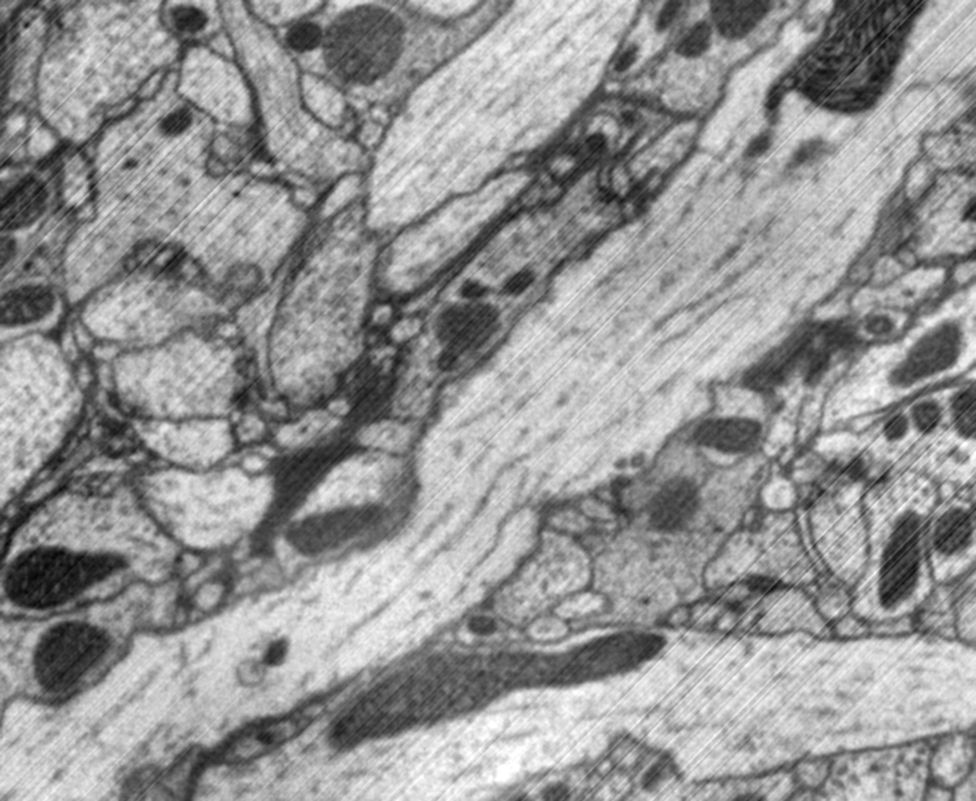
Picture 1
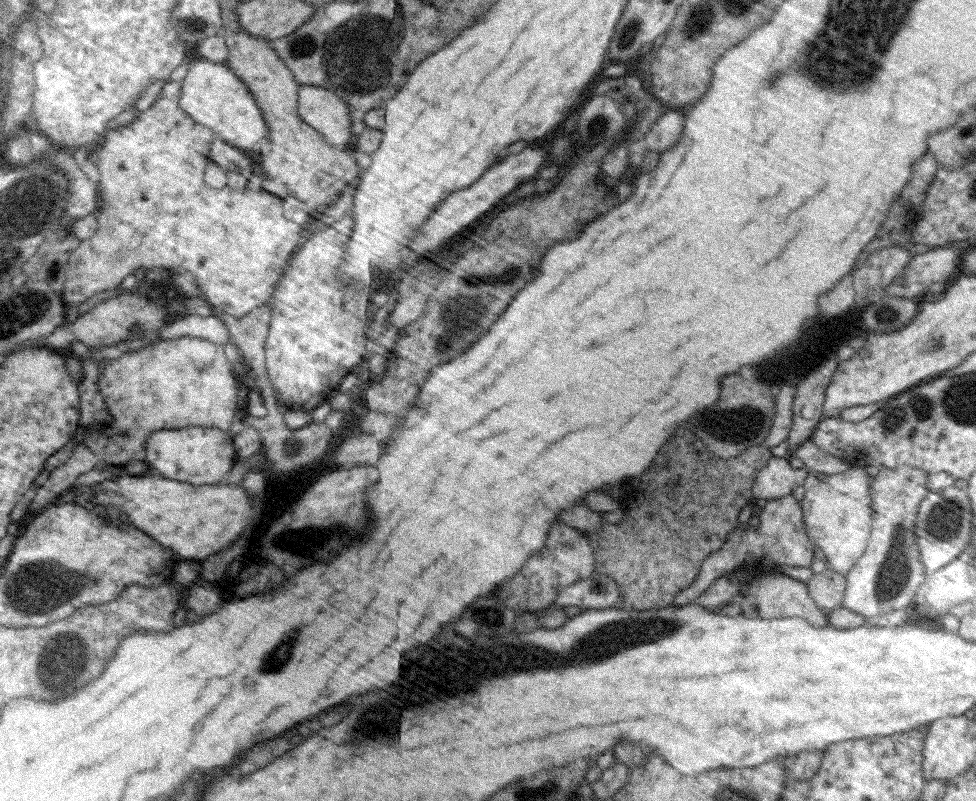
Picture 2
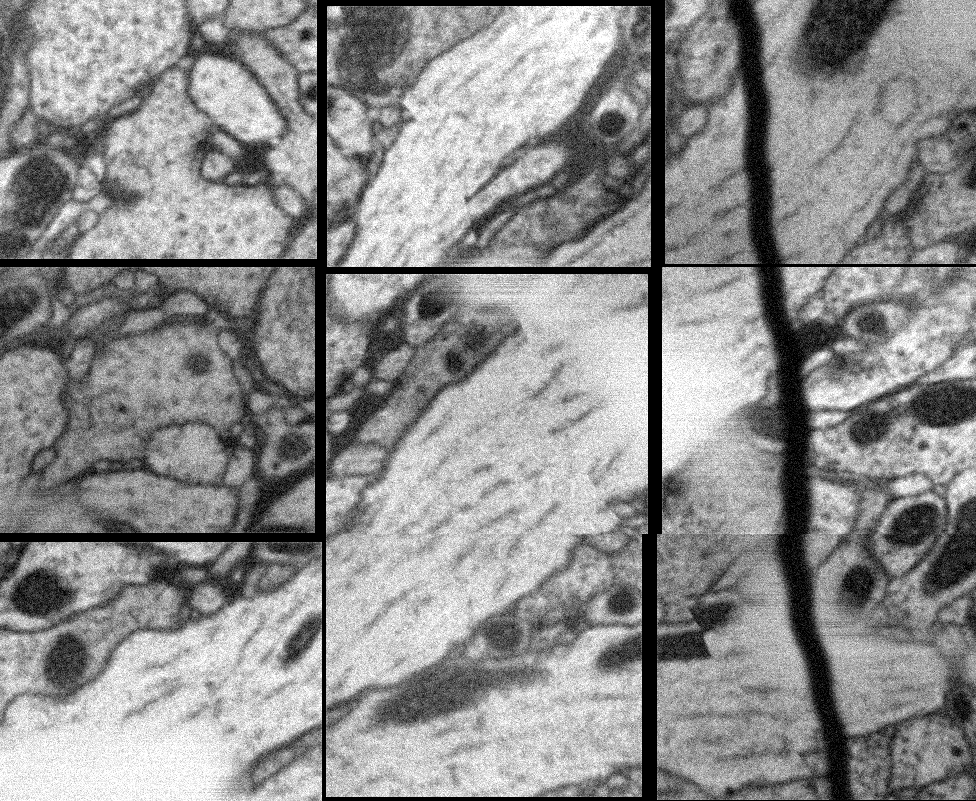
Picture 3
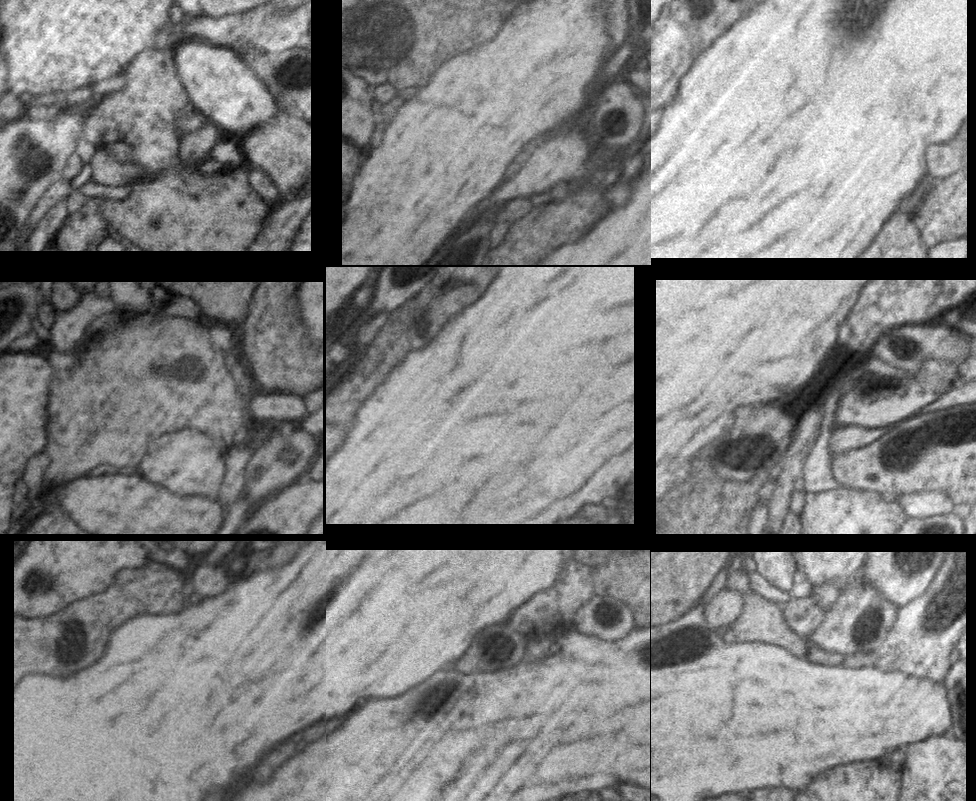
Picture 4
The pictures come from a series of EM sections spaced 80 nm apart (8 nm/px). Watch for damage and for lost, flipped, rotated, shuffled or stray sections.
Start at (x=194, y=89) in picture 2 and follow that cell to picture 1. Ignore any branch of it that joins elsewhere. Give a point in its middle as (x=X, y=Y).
(x=215, y=84)

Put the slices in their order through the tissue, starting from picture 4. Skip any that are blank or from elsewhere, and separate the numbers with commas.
4, 3, 2, 1

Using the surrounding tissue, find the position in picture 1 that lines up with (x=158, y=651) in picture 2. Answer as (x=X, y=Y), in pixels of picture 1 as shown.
(x=158, y=639)

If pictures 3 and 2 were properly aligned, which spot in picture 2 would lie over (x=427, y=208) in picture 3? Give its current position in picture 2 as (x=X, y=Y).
(x=409, y=181)

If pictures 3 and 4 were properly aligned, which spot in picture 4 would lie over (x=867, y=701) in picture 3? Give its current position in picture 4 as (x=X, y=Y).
(x=885, y=726)

